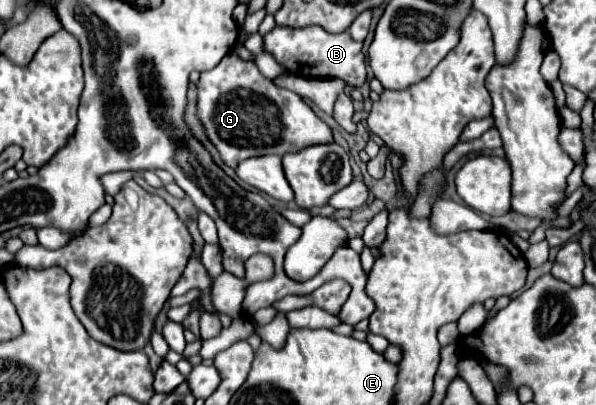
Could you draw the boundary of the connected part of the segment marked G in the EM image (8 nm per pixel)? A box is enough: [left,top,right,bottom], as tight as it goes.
[197,54,333,168]

